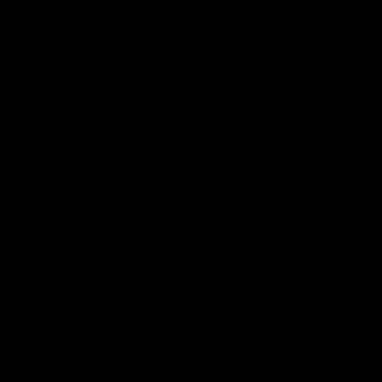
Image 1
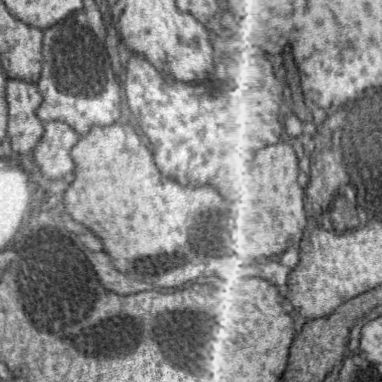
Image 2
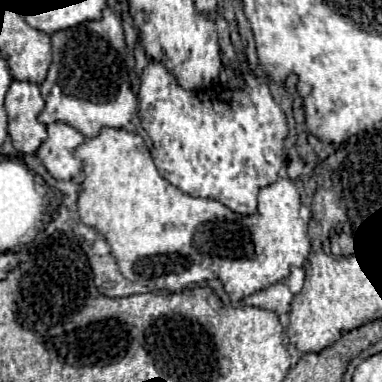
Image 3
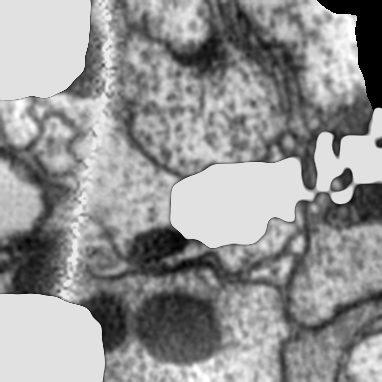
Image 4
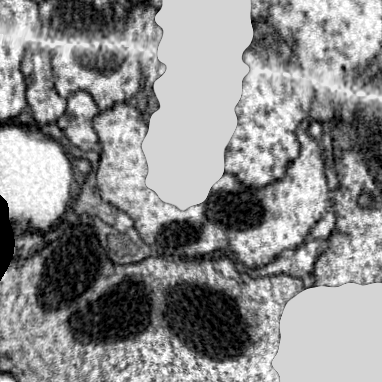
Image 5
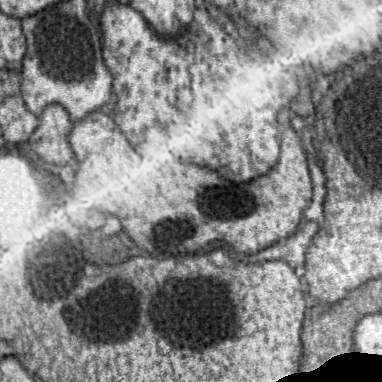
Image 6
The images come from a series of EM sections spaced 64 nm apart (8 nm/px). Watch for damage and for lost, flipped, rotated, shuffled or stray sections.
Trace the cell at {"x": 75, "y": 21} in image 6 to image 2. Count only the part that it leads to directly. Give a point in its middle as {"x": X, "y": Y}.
{"x": 77, "y": 83}

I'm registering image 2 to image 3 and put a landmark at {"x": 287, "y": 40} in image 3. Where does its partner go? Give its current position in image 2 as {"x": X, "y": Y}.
{"x": 286, "y": 8}

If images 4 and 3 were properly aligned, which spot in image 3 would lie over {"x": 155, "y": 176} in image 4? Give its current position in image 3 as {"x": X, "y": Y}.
{"x": 166, "y": 199}

